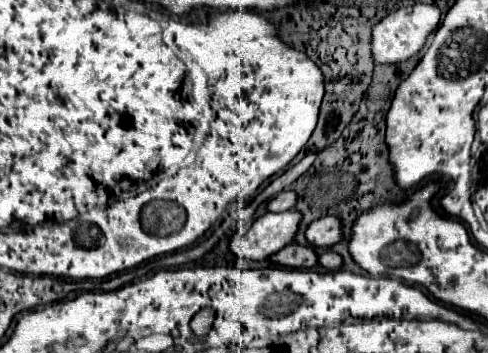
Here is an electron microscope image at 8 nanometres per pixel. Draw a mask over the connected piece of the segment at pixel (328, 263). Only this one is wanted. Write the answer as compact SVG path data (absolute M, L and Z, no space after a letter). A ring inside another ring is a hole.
M328 250L328 252L320 254L320 264L322 264L324 268L328 268L328 270L342 268L342 256L336 254L336 252L332 252L332 250Z

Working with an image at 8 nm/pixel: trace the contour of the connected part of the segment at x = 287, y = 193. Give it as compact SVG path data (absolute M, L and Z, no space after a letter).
M284 190L284 192L280 192L280 194L278 194L274 200L270 200L268 210L272 210L272 212L290 210L290 208L294 208L294 206L296 206L298 198L300 198L300 196L298 196L294 190Z

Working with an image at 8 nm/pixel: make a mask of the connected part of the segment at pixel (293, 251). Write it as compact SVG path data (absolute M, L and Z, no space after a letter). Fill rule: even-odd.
M290 244L282 250L278 250L270 260L274 264L286 266L286 268L300 268L300 270L308 270L308 268L318 266L318 254L314 252L314 248L300 246L300 244Z

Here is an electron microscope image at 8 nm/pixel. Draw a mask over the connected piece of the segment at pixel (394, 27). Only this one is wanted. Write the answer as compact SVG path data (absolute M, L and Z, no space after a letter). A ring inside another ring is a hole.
M414 4L388 14L372 30L372 54L378 64L398 64L418 54L426 42L426 36L438 26L440 10L430 4Z

